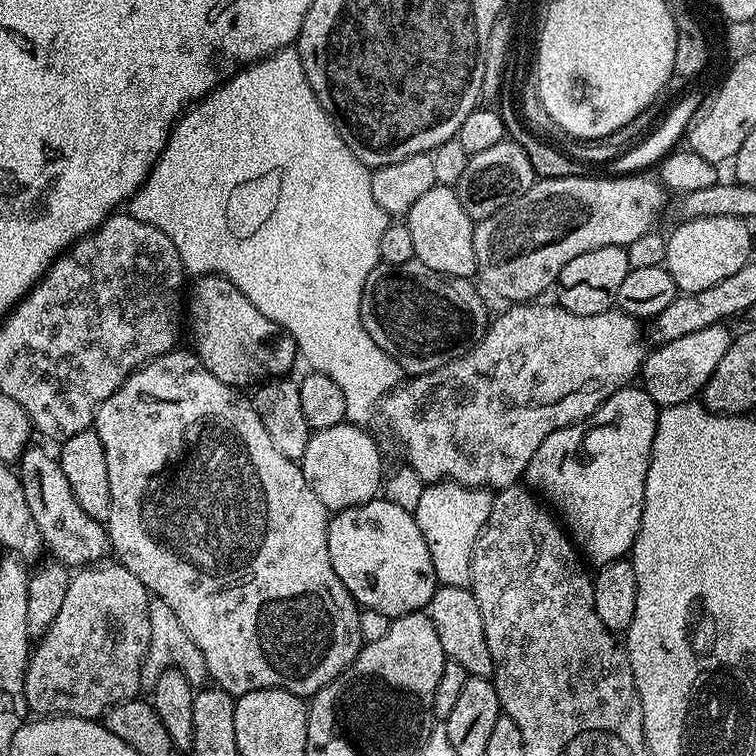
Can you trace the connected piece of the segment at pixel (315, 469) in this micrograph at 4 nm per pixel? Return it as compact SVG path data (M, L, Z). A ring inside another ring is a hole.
M345 422L315 429L308 437L304 457L298 463L310 490L318 494L318 502L322 502L329 513L365 504L381 495L382 481L386 476L384 460L375 438L363 431L366 430L361 425Z

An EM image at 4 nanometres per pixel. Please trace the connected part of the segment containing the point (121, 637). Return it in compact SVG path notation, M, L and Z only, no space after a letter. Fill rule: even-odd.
M115 558L98 560L95 564L89 564L79 569L68 581L66 598L62 601L62 610L58 610L54 622L50 622L48 629L35 641L29 655L28 669L24 674L24 697L28 703L29 713L35 714L40 718L47 718L49 716L77 716L83 720L96 720L103 717L104 713L108 709L113 708L115 704L122 704L126 700L137 699L139 692L136 691L141 691L142 688L140 683L140 665L150 640L149 599L150 593L148 588L142 586L142 582L138 582L138 578L134 578L134 574L130 574L130 570L126 570L126 566L122 566L120 561Z

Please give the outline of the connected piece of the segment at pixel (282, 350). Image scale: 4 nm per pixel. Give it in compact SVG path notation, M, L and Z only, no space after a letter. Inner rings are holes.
M202 276L195 283L186 292L186 332L192 335L191 351L218 382L244 390L247 384L256 386L291 373L288 371L298 360L298 353L289 332L270 322L234 282L221 276Z

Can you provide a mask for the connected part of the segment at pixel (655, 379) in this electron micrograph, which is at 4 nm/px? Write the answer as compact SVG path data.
M724 324L706 326L706 330L694 330L694 334L685 334L682 338L674 338L670 342L656 346L653 352L651 349L645 355L638 376L641 381L644 379L642 387L645 392L650 394L650 398L656 405L686 404L695 401L703 393L706 382L710 382L714 370L718 370L718 362L722 362L726 350L730 350L732 345L733 333L728 333L726 329Z

